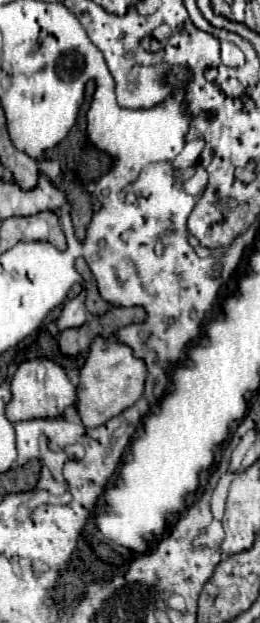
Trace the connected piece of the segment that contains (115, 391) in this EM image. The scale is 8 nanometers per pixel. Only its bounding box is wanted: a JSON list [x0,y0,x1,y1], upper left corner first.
[77,336,147,428]

